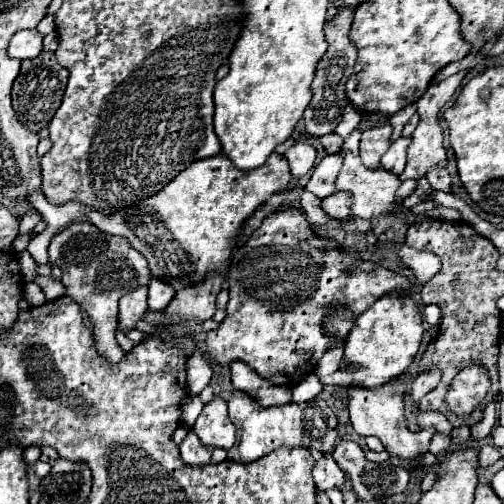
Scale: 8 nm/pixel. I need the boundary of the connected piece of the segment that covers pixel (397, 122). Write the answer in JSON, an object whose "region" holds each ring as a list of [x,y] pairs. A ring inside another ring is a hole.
{"region":[[[412,103],[410,105],[407,105],[406,107],[404,107],[403,109],[401,109],[389,118],[389,122],[392,125],[393,129],[391,135],[392,140],[396,140],[399,137],[401,137],[404,125],[408,122],[410,117],[412,117],[412,115],[414,115],[414,113],[416,112],[417,105],[416,103]]]}

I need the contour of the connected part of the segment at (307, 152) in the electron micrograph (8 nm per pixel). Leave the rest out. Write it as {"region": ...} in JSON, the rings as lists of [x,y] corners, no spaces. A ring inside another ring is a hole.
{"region":[[[294,143],[284,155],[290,163],[290,171],[294,177],[304,177],[316,161],[316,149],[306,143]]]}

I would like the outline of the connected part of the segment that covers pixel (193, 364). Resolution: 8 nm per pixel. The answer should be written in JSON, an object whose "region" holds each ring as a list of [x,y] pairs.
{"region":[[[196,349],[192,357],[188,359],[188,387],[192,395],[198,395],[202,387],[208,387],[212,381],[214,369],[212,363],[208,361],[204,349]]]}

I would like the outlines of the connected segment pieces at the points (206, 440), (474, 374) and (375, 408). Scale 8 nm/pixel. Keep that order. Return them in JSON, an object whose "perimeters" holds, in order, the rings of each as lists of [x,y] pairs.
{"perimeters":[[[[220,397],[204,405],[204,411],[192,429],[204,445],[230,449],[236,443],[236,427],[228,417],[228,405]]],[[[478,363],[474,367],[466,367],[454,377],[454,383],[446,395],[448,409],[456,415],[470,415],[476,405],[482,403],[488,389],[490,379],[486,375],[486,369]]],[[[392,379],[390,383],[374,389],[364,389],[364,387],[350,387],[348,391],[348,411],[350,411],[350,423],[358,435],[374,435],[384,443],[384,449],[388,453],[396,453],[402,459],[414,459],[416,455],[428,453],[428,443],[434,431],[424,429],[420,433],[412,433],[406,427],[404,419],[404,399],[408,393],[406,381]]]]}

